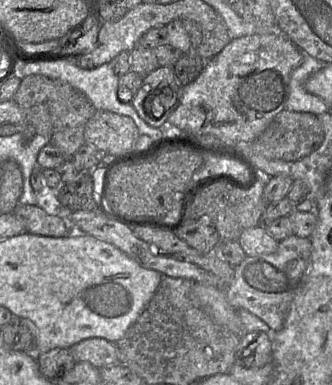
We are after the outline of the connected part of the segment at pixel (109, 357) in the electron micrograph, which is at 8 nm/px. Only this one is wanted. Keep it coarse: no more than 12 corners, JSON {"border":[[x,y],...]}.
{"border":[[88,338],[69,348],[100,369],[119,363],[116,343]]}

